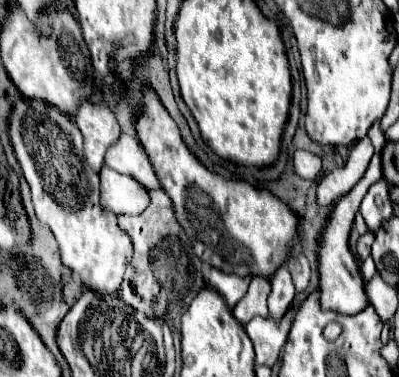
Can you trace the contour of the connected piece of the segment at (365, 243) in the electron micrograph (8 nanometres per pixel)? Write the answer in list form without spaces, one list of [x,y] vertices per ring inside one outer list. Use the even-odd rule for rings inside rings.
[[[371,231],[359,237],[359,241],[357,241],[357,259],[359,261],[365,261],[371,255],[371,245],[373,245],[373,233]]]

